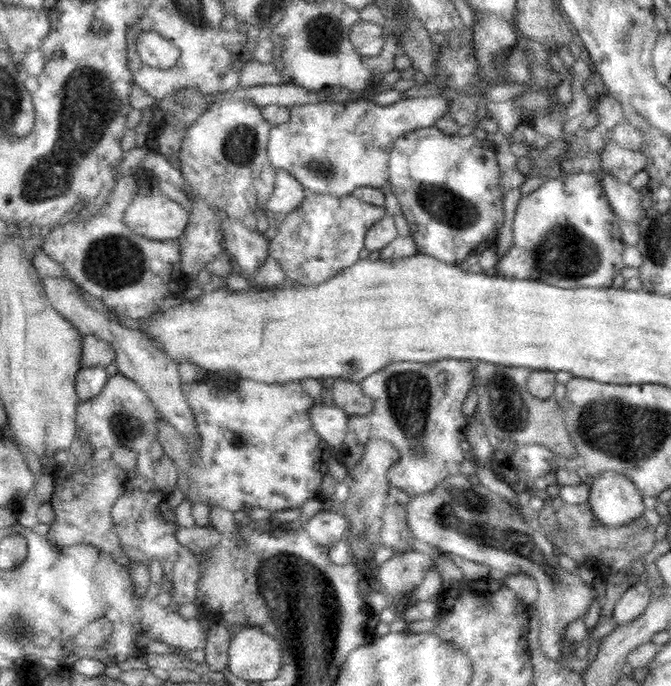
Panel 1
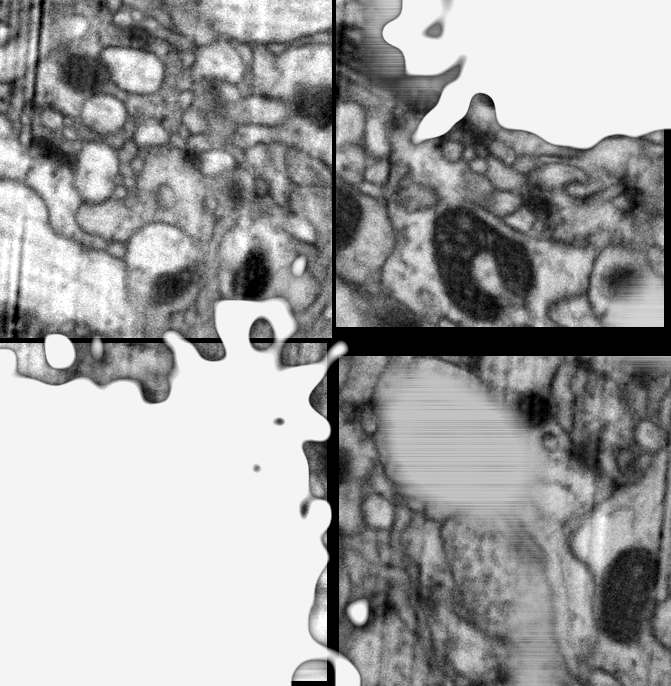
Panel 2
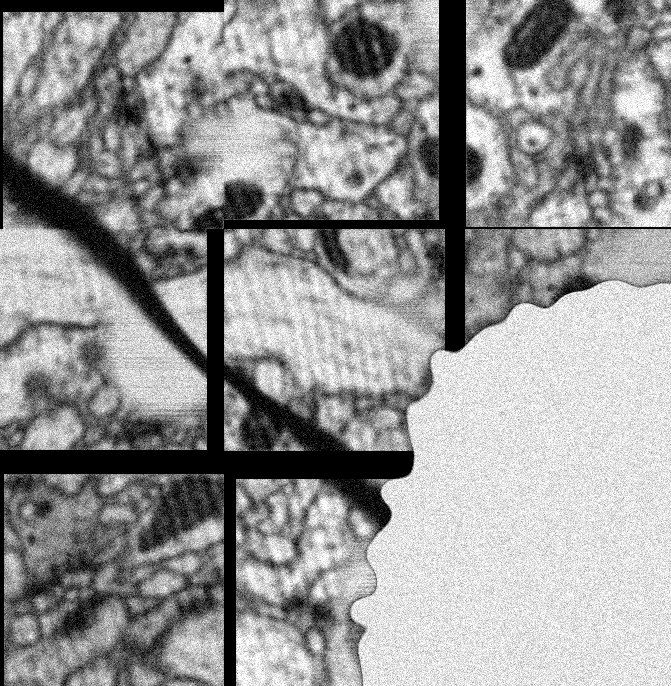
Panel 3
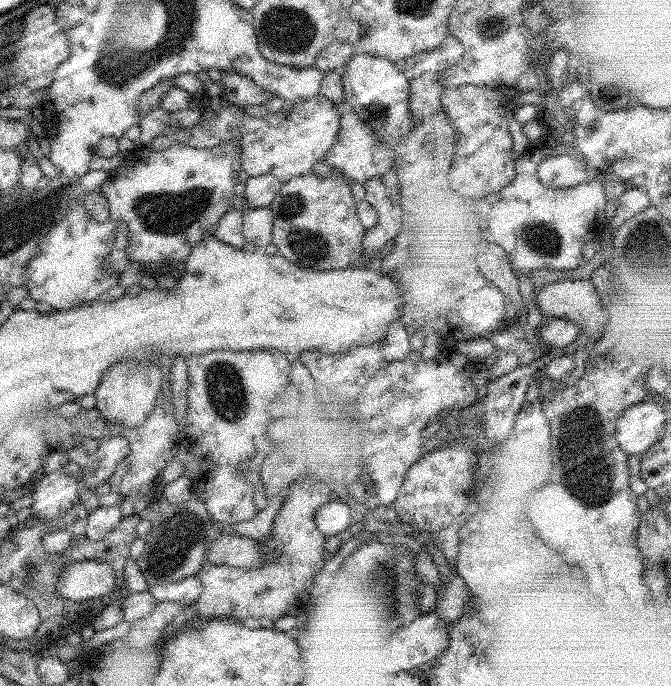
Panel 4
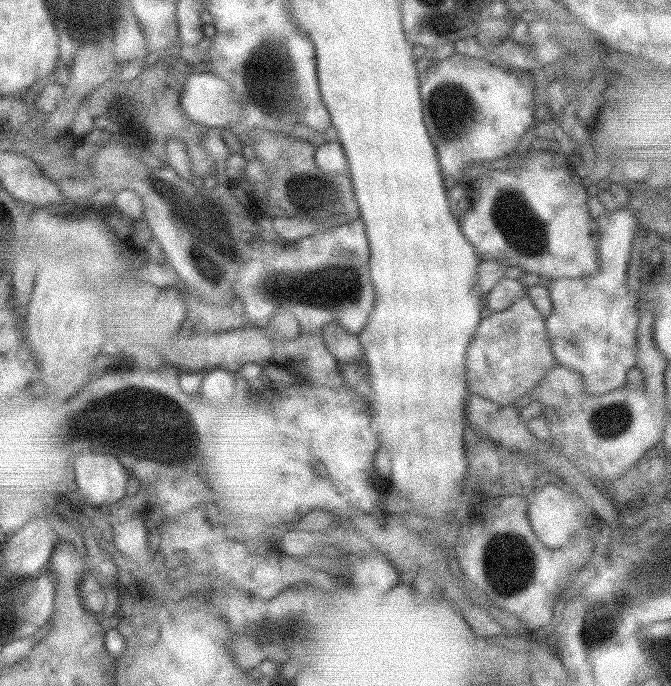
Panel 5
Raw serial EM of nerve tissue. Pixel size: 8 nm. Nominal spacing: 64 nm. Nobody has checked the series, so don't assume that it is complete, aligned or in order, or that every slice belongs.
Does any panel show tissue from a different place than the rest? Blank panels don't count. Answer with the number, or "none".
none

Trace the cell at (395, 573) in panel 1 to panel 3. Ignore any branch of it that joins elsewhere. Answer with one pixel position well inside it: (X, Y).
(274, 549)

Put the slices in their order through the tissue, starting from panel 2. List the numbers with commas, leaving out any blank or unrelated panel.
2, 4, 3, 5, 1

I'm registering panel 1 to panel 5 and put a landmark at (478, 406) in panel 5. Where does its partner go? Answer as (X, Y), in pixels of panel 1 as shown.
(273, 272)

